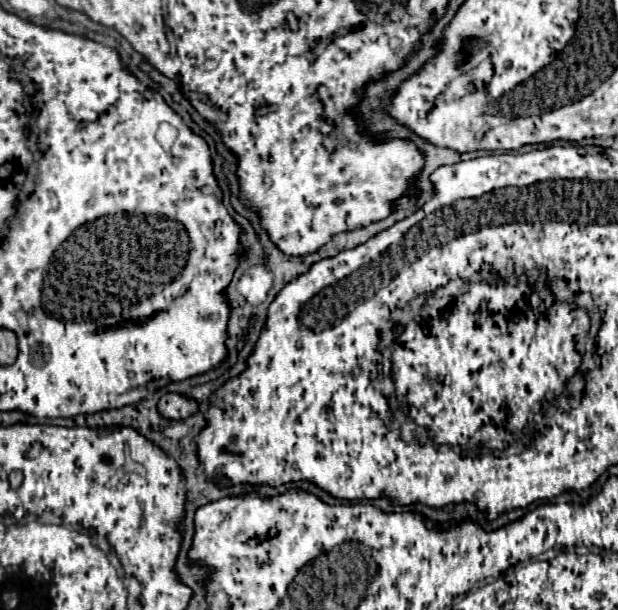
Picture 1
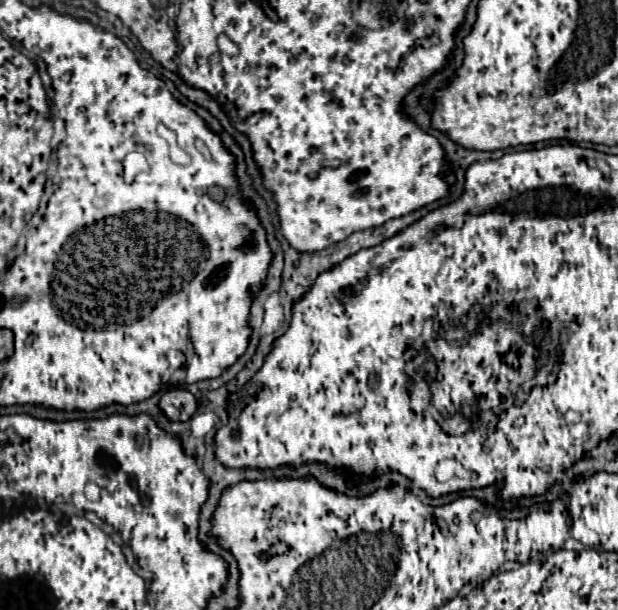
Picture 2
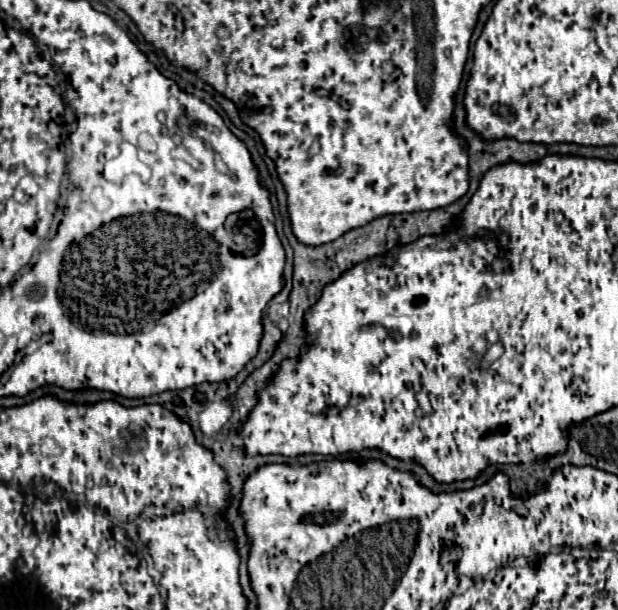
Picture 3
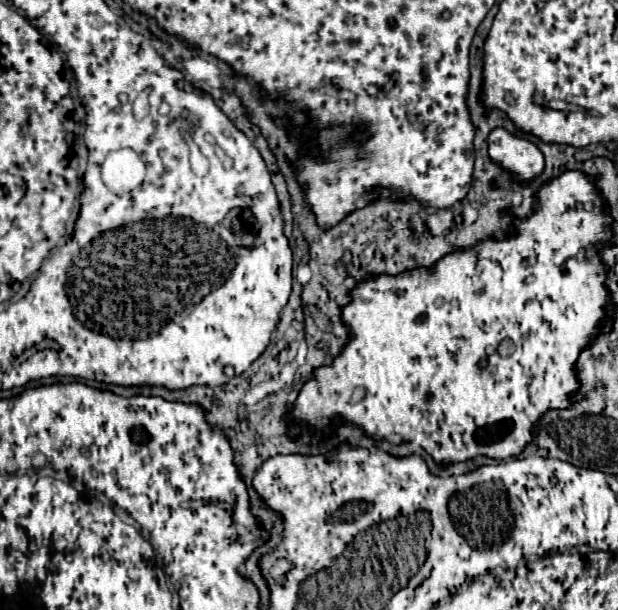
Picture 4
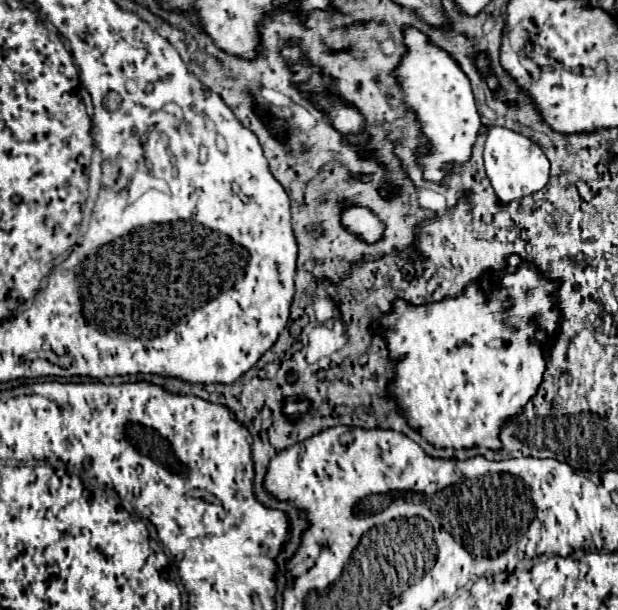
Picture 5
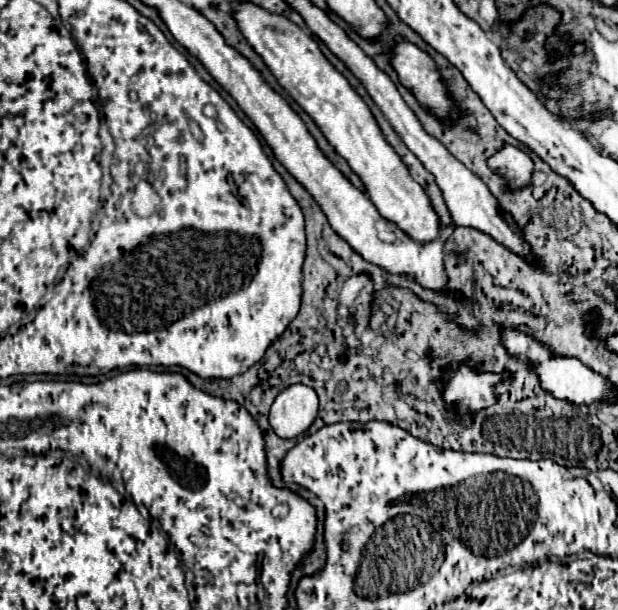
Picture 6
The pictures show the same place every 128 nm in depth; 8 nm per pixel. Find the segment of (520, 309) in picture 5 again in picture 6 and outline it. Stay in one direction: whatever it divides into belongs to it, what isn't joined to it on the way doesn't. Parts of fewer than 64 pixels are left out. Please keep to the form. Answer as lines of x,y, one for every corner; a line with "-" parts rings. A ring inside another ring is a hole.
460,364
458,368
448,368
442,384
442,400
446,408
454,410
456,422
464,428
472,424
474,414
496,404
496,386
504,378
510,378
508,370
502,372
480,372
474,366

